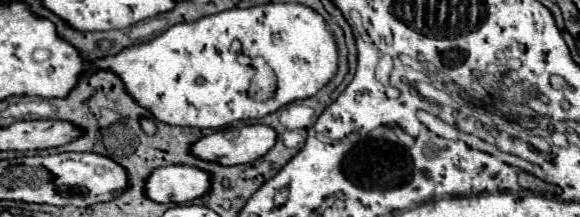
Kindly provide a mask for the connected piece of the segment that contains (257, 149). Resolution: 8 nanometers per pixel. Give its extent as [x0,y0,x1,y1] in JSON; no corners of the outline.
[191,124,277,166]

